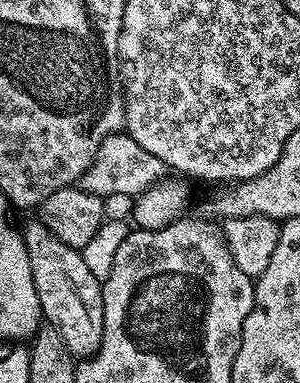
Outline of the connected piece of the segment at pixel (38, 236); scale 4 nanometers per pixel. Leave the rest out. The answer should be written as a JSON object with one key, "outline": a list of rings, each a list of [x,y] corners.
{"outline":[[[33,220],[22,226],[22,237],[26,244],[26,256],[30,256],[30,268],[34,288],[38,292],[38,304],[43,321],[58,328],[66,348],[70,348],[73,358],[83,360],[91,358],[102,344],[104,327],[104,305],[101,279],[86,268],[83,253],[70,244],[62,244],[54,232],[44,222]]]}

